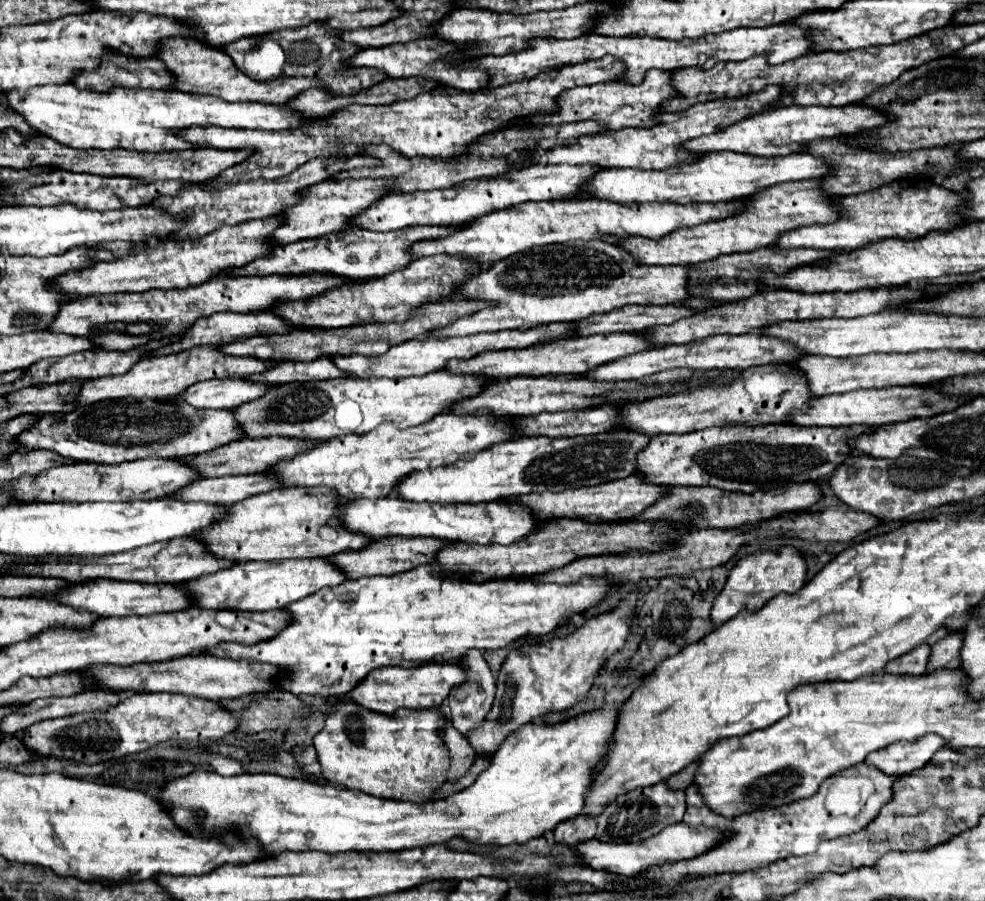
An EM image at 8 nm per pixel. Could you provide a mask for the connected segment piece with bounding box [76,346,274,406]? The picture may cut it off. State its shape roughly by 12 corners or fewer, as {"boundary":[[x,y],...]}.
{"boundary":[[214,346],[136,362],[82,382],[76,406],[170,400],[212,378],[264,372],[274,362]]}

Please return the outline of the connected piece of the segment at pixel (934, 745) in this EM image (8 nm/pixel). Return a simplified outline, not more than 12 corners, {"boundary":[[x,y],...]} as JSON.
{"boundary":[[936,734],[888,744],[864,762],[888,776],[924,766],[946,742]]}

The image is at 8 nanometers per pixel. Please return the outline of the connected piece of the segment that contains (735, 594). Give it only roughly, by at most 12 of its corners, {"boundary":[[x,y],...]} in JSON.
{"boundary":[[794,546],[738,560],[710,618],[718,626],[806,584]]}

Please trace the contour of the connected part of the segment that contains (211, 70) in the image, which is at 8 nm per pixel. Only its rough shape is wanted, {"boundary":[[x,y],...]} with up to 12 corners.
{"boundary":[[192,38],[158,56],[174,90],[228,102],[284,104],[314,78],[256,82],[230,56]]}

